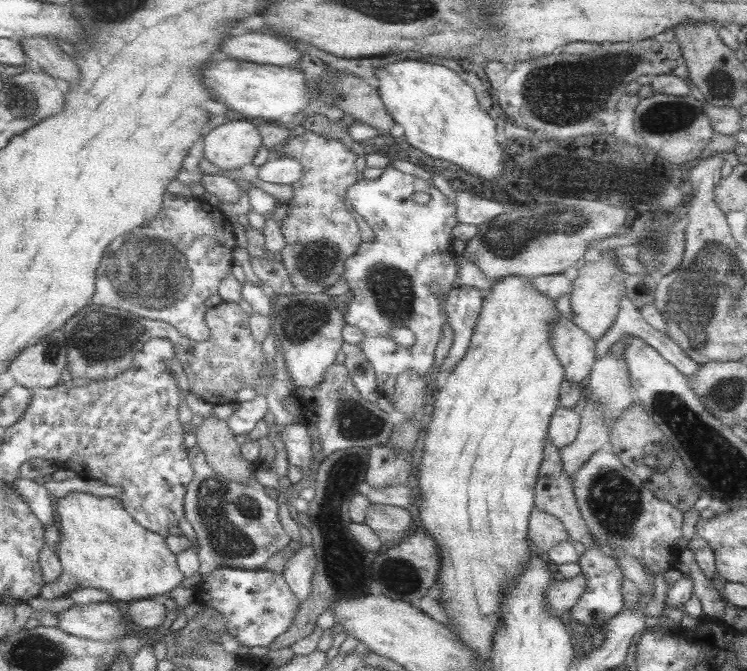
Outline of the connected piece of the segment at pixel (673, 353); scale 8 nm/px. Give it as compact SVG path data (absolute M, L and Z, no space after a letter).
M627 294L621 296L619 308L617 308L617 320L613 324L613 328L609 328L609 332L605 334L603 340L599 340L597 344L597 356L607 356L607 352L611 350L613 344L621 342L625 336L635 336L641 338L641 342L645 342L647 346L651 346L653 350L657 350L667 362L671 362L683 376L691 378L695 374L695 370L699 368L697 362L693 362L685 352L681 352L669 338L667 334L661 334L657 330L653 330L643 318L637 306L631 304L631 300L627 298Z

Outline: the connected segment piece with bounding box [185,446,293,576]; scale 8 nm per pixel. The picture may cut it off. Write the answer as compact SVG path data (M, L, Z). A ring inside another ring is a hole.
M199 446L191 448L191 458L193 458L193 470L195 470L195 480L189 486L187 492L187 514L185 518L193 526L199 538L199 558L201 558L201 576L213 572L213 570L223 570L223 568L233 568L233 570L259 570L267 560L275 554L279 554L293 538L285 530L281 522L281 504L273 500L265 486L259 484L255 478L251 484L241 484L233 482L221 474L215 474L213 468L207 462L207 456Z

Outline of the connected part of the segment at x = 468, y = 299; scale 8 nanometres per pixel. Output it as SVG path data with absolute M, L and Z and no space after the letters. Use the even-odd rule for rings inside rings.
M459 286L447 298L447 322L453 328L453 348L449 358L439 366L439 376L445 380L449 374L455 372L459 362L467 356L471 340L475 336L475 328L481 320L481 312L485 306L485 294L473 286Z

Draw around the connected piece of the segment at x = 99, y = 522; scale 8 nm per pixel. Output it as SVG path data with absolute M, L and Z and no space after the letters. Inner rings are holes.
M71 492L65 498L57 500L57 528L61 528L63 540L59 546L59 558L63 562L63 578L59 582L47 584L41 598L57 600L73 594L79 588L97 588L109 594L111 600L131 602L131 600L151 600L167 598L181 582L187 578L179 568L179 554L169 548L167 536L151 532L135 520L135 516L125 508L119 498L99 498L85 492Z

